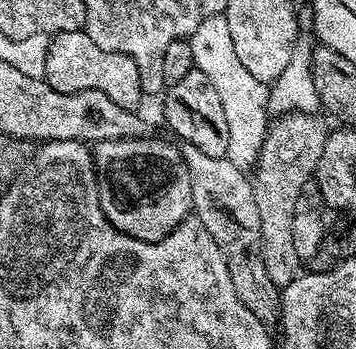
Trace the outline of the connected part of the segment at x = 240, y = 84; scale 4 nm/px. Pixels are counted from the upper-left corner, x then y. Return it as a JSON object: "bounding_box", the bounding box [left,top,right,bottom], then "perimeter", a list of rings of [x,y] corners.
{"bounding_box":[198,49,272,171],"perimeter":[[[234,49],[232,59],[216,59],[216,63],[204,63],[204,67],[198,71],[205,73],[206,77],[210,77],[210,81],[214,82],[218,97],[221,98],[222,109],[225,110],[226,127],[229,130],[229,144],[225,159],[245,171],[253,168],[270,125],[268,111],[270,115],[272,91],[269,84],[251,76],[243,68],[242,61],[239,61],[238,53]]]}

